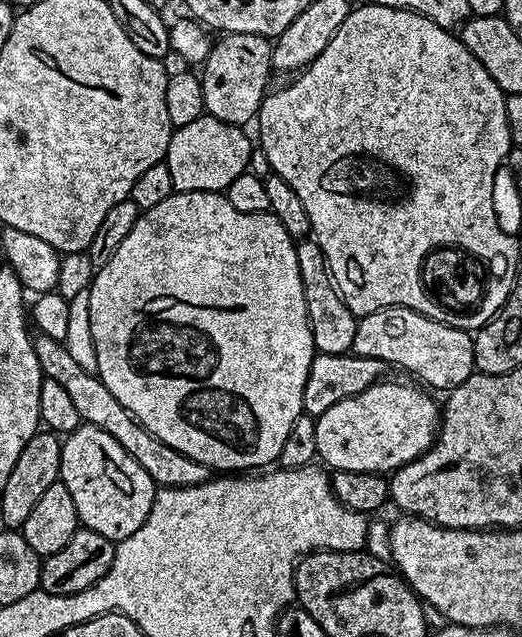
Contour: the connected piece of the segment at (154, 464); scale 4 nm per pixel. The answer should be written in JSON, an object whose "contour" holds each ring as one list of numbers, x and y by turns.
{"contour":[[37,335,34,336,33,346,35,355,39,359,39,367,45,372,46,377,55,379,55,383,61,384,67,390,67,396,78,409,82,422,107,431,107,435,111,435,111,439,115,439,115,443,119,443,119,447,123,447,123,451,127,451,127,455,131,455,131,459,135,459,135,463,139,463,139,467,143,467,143,471,151,475,154,485,163,489,178,489,179,487,195,487,199,483,210,480,209,466,175,451,175,447,167,447,167,443,163,443,158,437,148,433,125,410,123,403,119,403,119,399,115,399,111,391,107,391,107,387,96,373,83,371,83,367,79,367,79,363,71,359,65,342]]}

